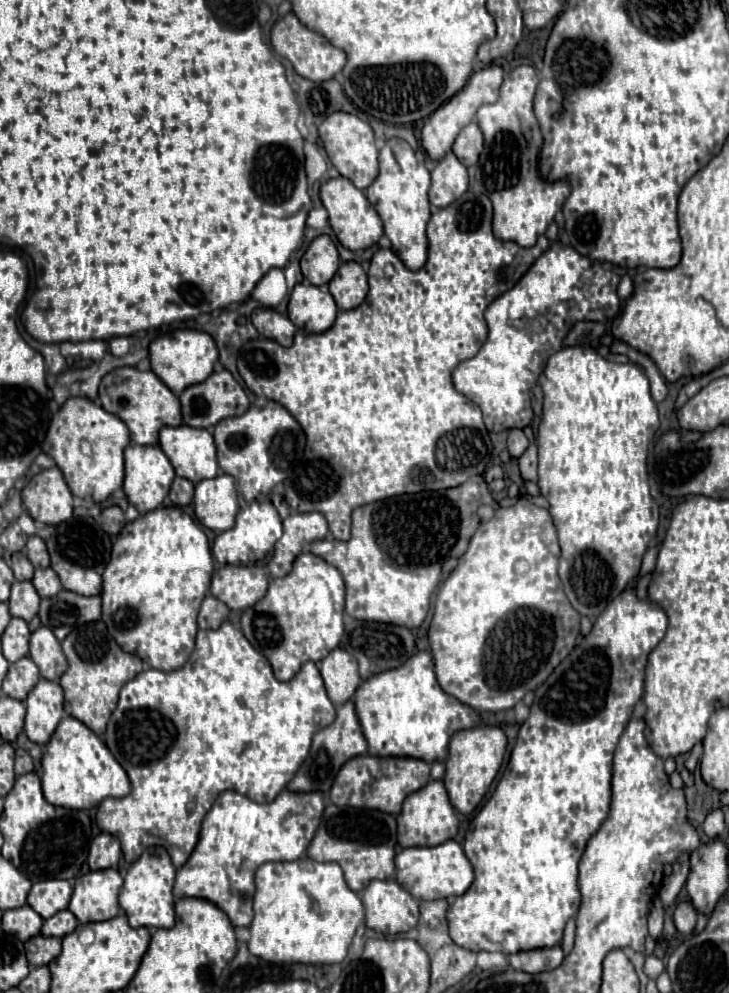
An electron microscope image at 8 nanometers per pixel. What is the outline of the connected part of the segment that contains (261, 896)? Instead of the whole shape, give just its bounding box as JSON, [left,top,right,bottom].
[248,856,364,964]

